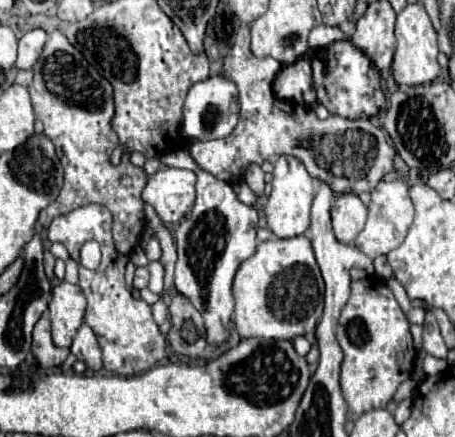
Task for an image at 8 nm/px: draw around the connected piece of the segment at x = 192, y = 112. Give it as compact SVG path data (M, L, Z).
M224 75L208 77L204 81L194 83L186 95L182 135L190 141L224 139L234 131L238 123L238 115L240 115L240 103L238 103L238 91L236 91L234 81L226 79Z

